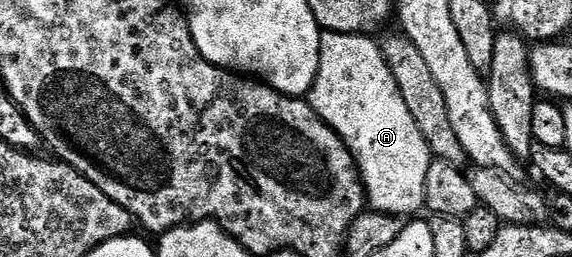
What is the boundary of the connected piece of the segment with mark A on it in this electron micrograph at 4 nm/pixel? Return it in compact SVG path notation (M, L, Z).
M323 33L320 40L320 68L316 72L308 101L311 108L345 140L354 163L362 173L369 209L385 214L414 216L426 204L424 180L428 180L432 155L424 136L420 136L420 128L416 128L416 120L412 120L412 112L408 112L408 104L404 104L404 96L400 96L396 76L392 76L384 60L381 45L374 40L364 34Z

